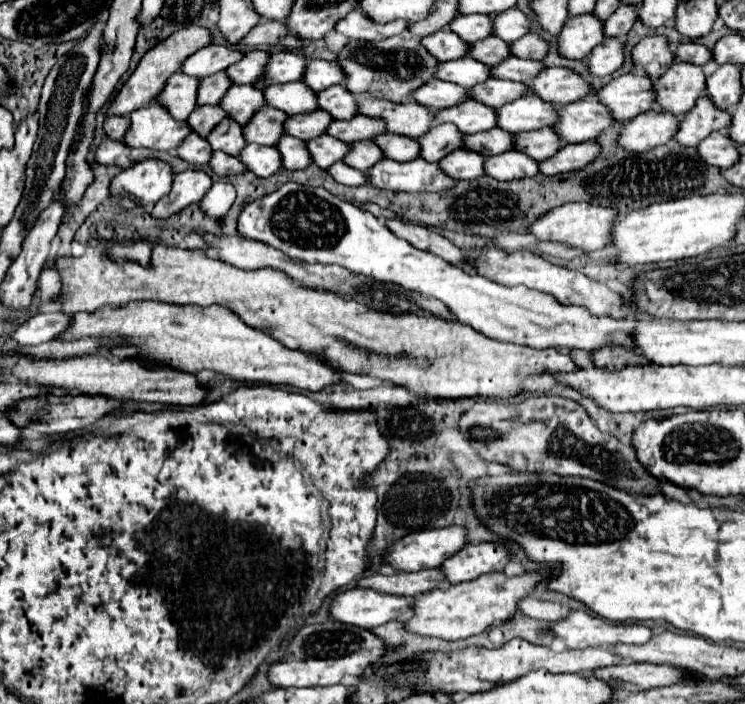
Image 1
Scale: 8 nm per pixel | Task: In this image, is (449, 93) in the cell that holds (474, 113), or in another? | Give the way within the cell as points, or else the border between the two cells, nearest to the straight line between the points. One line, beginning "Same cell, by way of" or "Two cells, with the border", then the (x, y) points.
Two cells, with the border (435, 111), (443, 110), (443, 108), (451, 108), (451, 106), (456, 106), (457, 104), (466, 102), (470, 99)

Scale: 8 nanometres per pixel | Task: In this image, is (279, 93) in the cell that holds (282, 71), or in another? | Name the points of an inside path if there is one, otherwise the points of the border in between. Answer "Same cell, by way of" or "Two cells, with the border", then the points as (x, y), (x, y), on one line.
Two cells, with the border (266, 87), (272, 86), (273, 84), (286, 84), (287, 82), (302, 81)

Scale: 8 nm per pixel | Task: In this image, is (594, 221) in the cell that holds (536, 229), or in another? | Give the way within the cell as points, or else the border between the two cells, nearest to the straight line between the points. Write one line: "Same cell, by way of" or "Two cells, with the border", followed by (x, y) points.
Same cell, by way of (568, 216)

